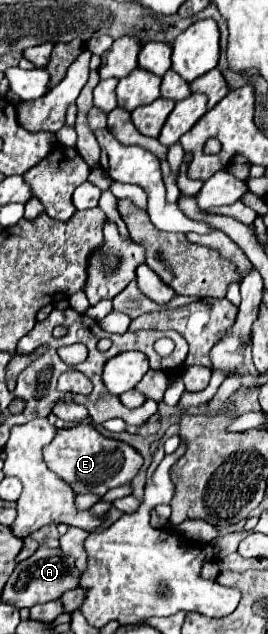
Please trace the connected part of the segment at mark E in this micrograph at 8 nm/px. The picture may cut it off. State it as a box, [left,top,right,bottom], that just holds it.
[43,422,143,496]

